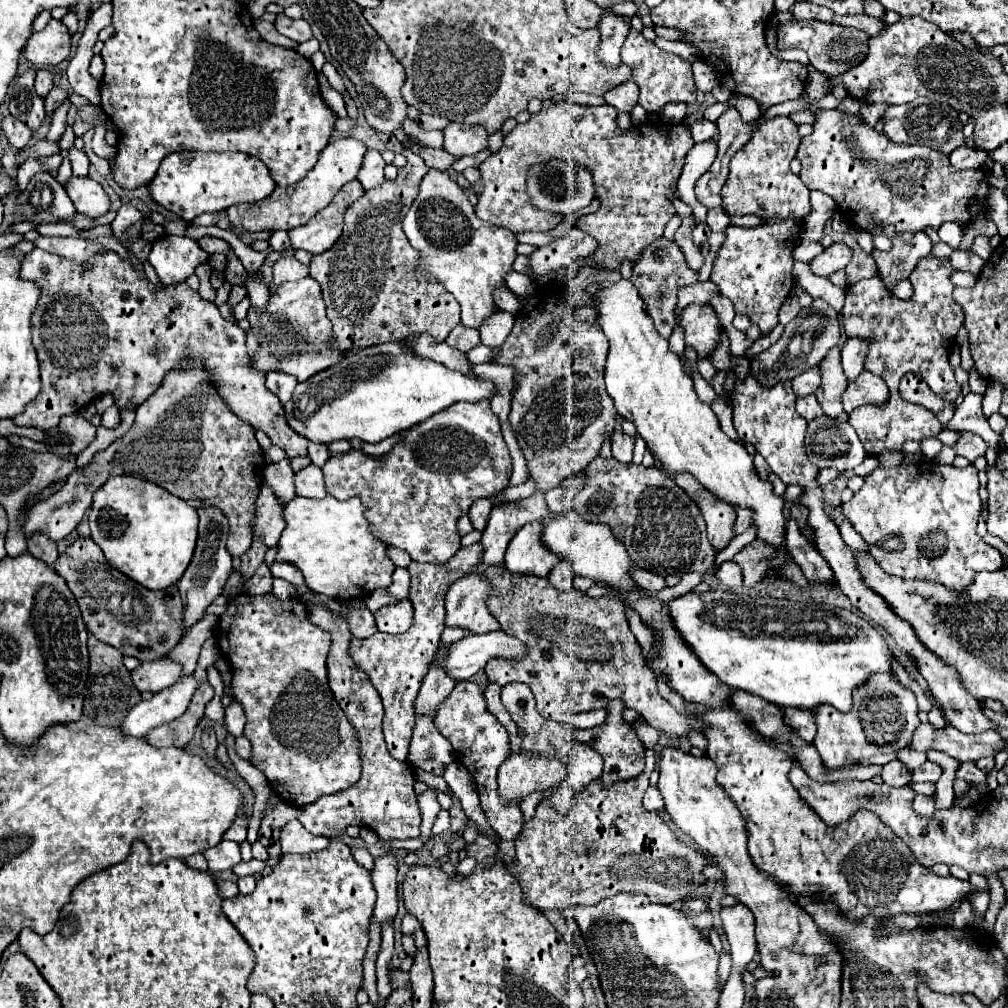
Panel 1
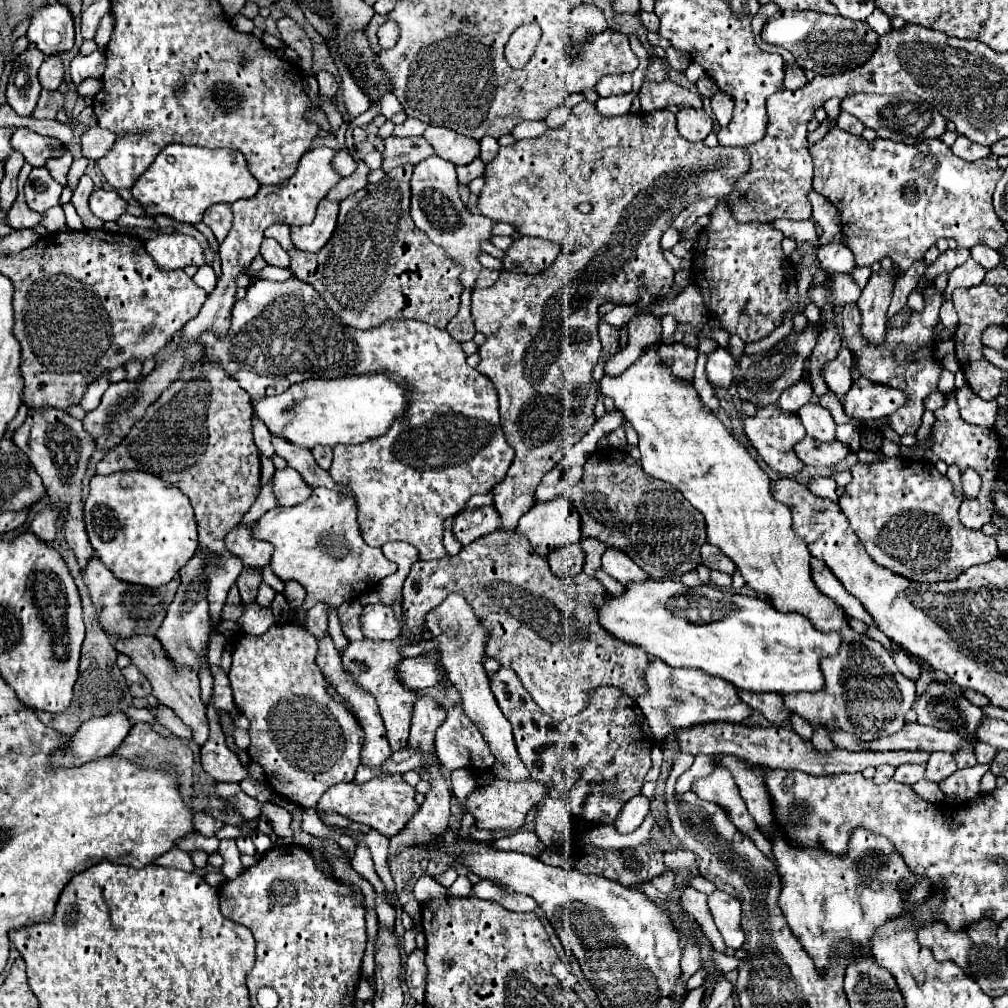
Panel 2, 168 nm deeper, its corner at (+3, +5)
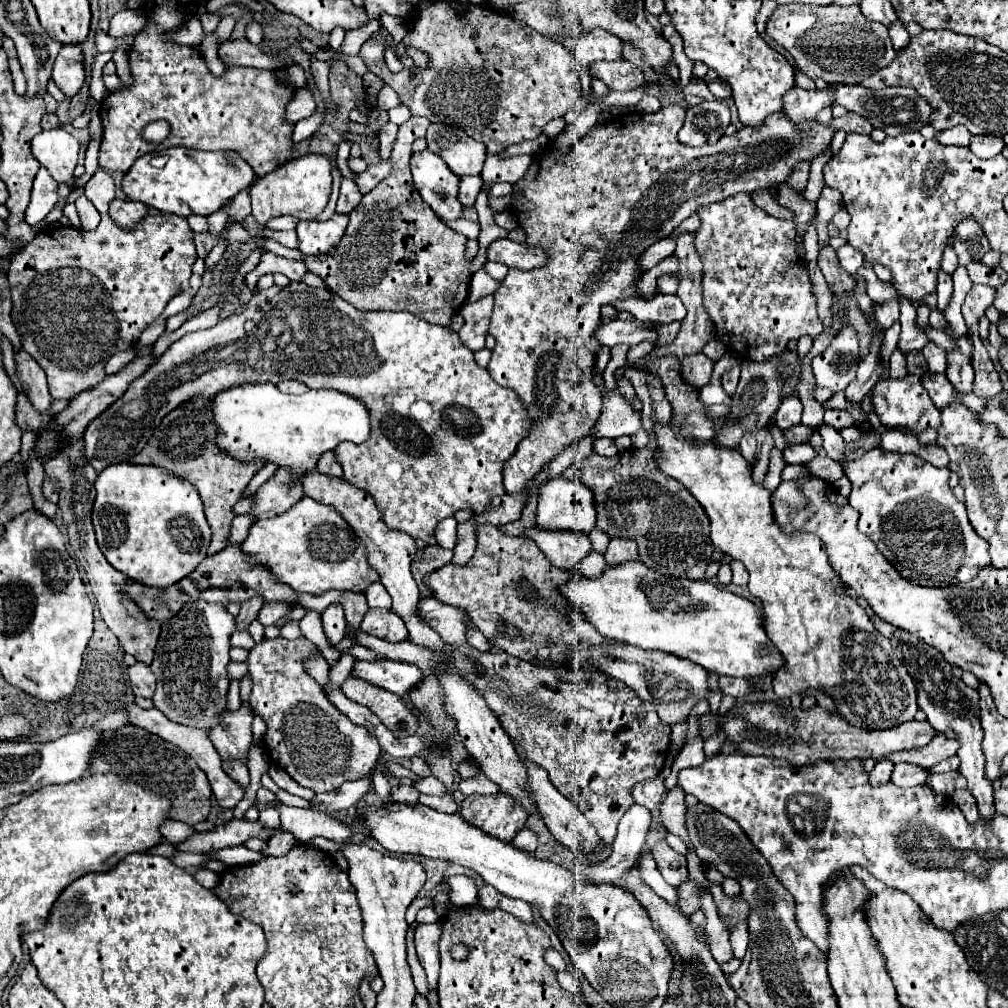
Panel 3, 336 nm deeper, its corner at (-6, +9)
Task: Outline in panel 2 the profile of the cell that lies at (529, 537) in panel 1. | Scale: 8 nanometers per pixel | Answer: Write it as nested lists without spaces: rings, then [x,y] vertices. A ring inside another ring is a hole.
[[[566,495],[536,503],[526,515],[522,515],[516,529],[528,537],[530,545],[542,557],[556,547],[578,543],[582,537],[580,515]]]

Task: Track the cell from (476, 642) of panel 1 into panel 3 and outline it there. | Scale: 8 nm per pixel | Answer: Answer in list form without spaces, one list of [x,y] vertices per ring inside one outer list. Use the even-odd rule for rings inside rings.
[[[393,659],[355,661],[351,675],[379,685],[395,695],[411,693],[425,679],[425,673],[417,665]]]

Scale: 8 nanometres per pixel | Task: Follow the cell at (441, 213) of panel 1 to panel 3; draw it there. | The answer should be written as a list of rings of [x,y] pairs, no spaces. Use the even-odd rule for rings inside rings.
[[[429,149],[415,153],[411,157],[411,171],[413,183],[423,201],[443,223],[463,219],[463,205],[457,199],[459,177],[445,167],[445,161],[437,153]]]

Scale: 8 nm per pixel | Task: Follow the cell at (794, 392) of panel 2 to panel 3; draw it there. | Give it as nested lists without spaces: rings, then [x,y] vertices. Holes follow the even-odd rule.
[[[797,395],[785,397],[779,411],[775,413],[775,421],[777,421],[779,429],[787,429],[787,427],[797,425],[801,421],[801,411],[803,411],[803,405]]]

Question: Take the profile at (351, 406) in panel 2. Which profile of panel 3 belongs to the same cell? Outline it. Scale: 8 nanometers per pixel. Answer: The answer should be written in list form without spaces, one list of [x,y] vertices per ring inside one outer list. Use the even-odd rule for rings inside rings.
[[[249,383],[231,387],[213,397],[213,413],[217,419],[217,445],[239,461],[263,459],[265,463],[277,463],[279,467],[291,467],[295,475],[303,475],[317,465],[321,453],[335,449],[341,441],[363,443],[369,439],[369,409],[361,399],[353,399],[333,389],[309,389],[303,395],[285,395],[273,383]]]

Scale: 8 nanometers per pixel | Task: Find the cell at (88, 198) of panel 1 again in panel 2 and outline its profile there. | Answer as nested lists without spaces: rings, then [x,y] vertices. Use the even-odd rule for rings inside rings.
[[[96,191],[90,195],[90,209],[102,221],[118,221],[126,213],[126,201],[116,191]]]

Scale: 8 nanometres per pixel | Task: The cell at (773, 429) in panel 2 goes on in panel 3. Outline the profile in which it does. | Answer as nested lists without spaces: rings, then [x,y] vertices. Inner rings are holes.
[[[799,423],[797,427],[791,427],[789,431],[781,431],[781,433],[783,433],[783,437],[785,437],[787,447],[791,447],[791,445],[807,443],[807,441],[809,441],[809,435],[811,435],[811,433],[815,433],[815,427],[809,427],[809,425]]]

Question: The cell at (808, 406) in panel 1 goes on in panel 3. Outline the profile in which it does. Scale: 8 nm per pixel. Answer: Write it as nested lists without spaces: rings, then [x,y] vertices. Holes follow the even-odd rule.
[[[821,423],[817,427],[823,449],[828,457],[841,463],[845,467],[845,475],[849,477],[853,489],[849,495],[849,505],[861,513],[859,517],[859,531],[871,537],[871,541],[877,545],[877,549],[889,559],[889,563],[901,573],[903,579],[913,581],[917,585],[925,587],[947,587],[955,583],[963,583],[973,579],[981,567],[989,565],[989,543],[977,531],[973,531],[965,505],[957,501],[953,495],[953,489],[949,487],[949,469],[933,467],[929,461],[917,457],[917,455],[901,455],[901,453],[889,453],[881,447],[875,447],[873,451],[867,451],[855,461],[844,459],[845,442],[835,427],[829,427],[827,423]]]

